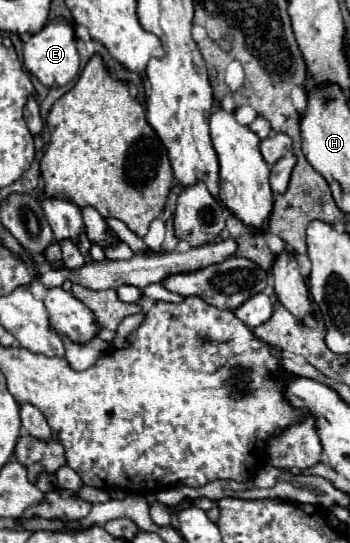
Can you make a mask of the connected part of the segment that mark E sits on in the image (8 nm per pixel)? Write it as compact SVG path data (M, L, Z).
M57 17L49 21L39 33L31 35L23 45L23 65L45 87L63 87L79 73L79 54L73 23Z

